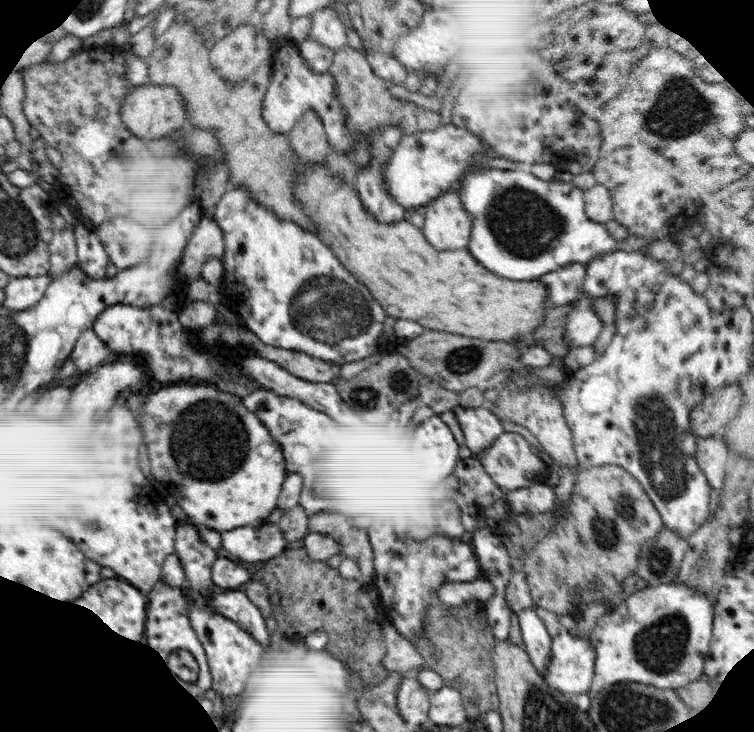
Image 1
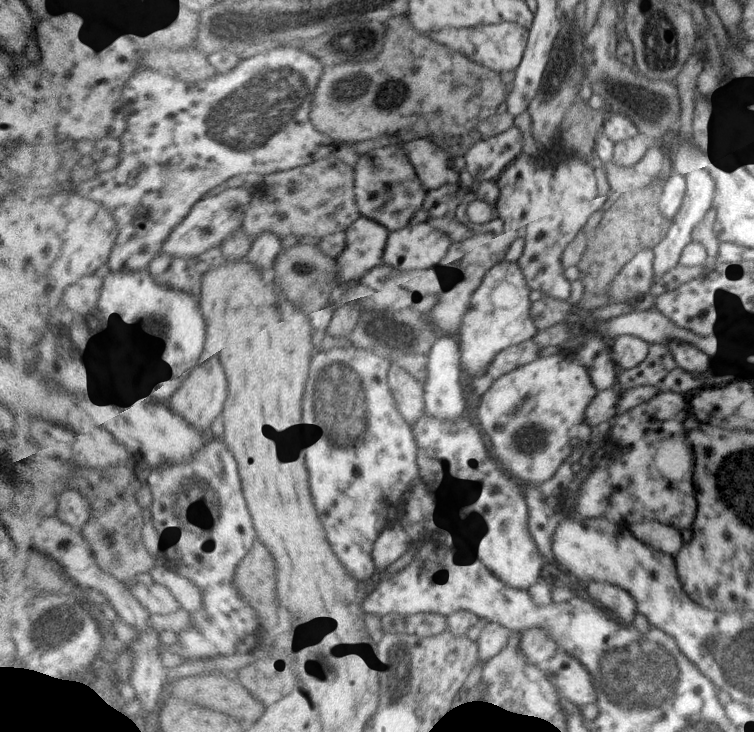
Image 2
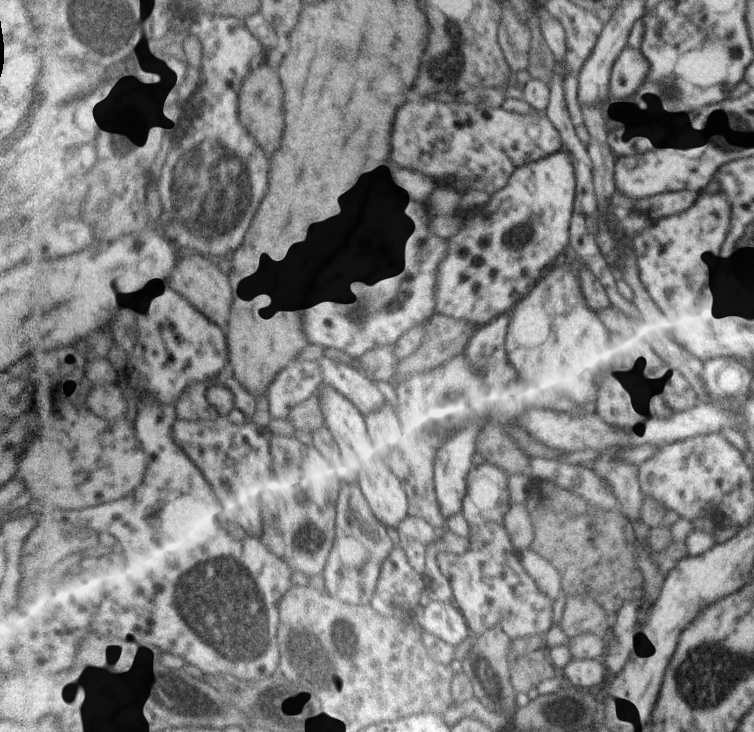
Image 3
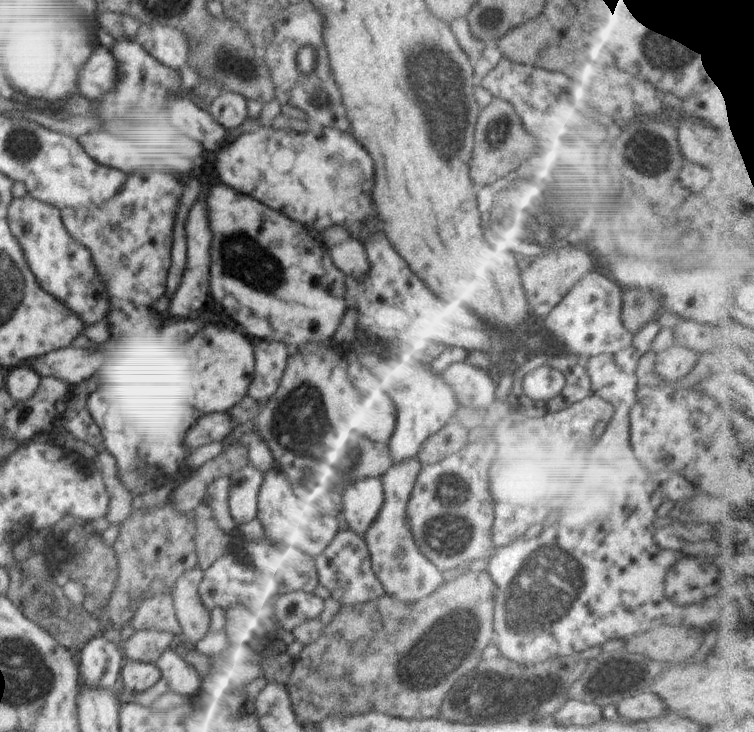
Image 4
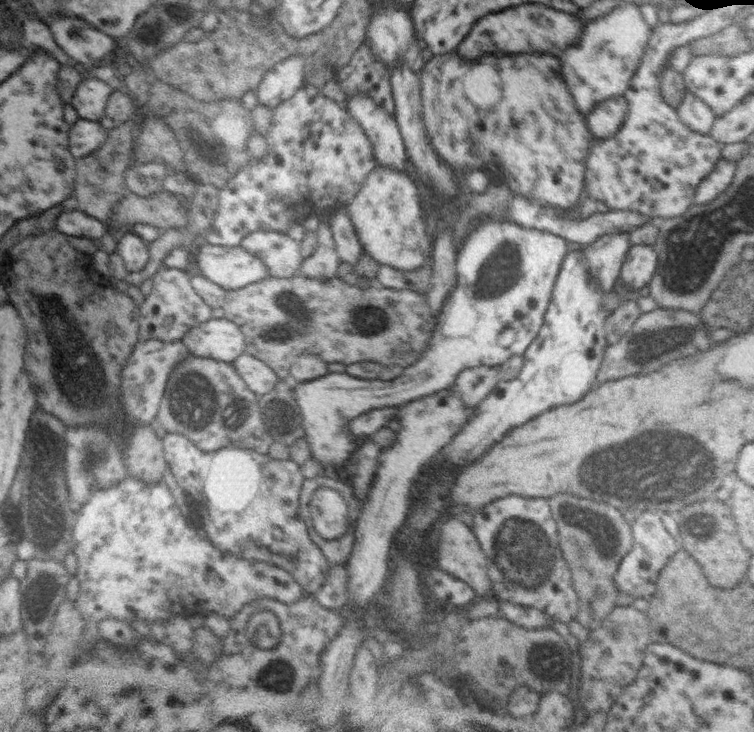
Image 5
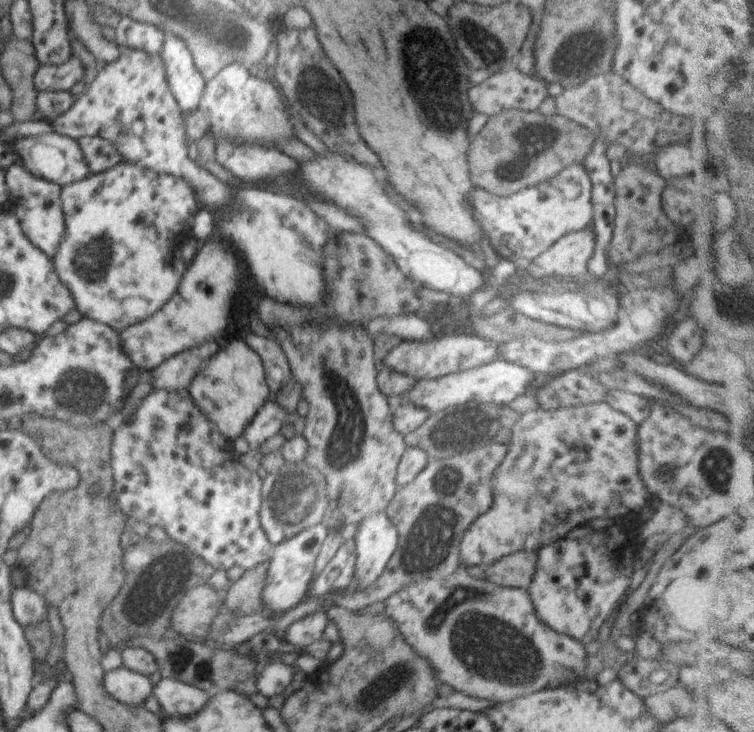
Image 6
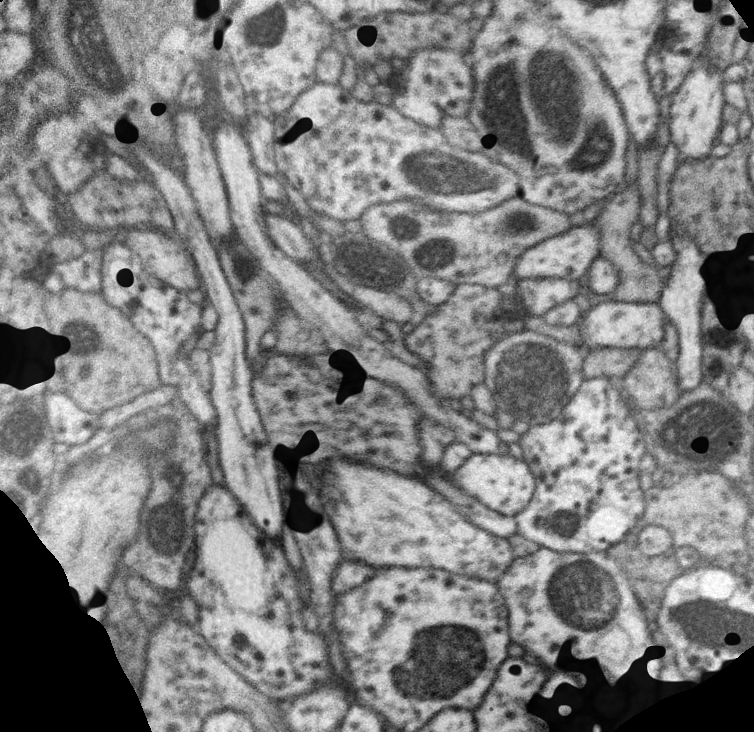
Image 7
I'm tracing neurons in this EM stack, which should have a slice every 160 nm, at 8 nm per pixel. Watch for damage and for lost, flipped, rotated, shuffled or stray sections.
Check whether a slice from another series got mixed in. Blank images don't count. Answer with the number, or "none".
none

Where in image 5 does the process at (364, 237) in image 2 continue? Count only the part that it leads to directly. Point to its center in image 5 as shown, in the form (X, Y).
(505, 278)

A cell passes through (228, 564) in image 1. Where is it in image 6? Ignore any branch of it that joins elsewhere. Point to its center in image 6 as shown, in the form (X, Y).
(177, 374)

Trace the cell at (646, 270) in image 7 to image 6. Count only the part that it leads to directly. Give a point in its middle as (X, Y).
(375, 681)

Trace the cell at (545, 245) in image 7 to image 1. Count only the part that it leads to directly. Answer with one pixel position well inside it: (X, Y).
(435, 454)

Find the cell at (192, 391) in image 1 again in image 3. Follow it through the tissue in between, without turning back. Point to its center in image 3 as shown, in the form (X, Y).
(552, 335)

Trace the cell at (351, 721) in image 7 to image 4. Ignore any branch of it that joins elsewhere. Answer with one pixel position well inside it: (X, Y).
(106, 149)

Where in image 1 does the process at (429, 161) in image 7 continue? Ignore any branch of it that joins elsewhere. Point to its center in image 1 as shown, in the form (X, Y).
(583, 328)

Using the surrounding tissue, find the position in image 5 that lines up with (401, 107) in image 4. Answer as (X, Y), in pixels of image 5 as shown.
(628, 435)

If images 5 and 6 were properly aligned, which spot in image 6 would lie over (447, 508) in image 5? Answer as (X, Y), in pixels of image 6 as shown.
(512, 285)

